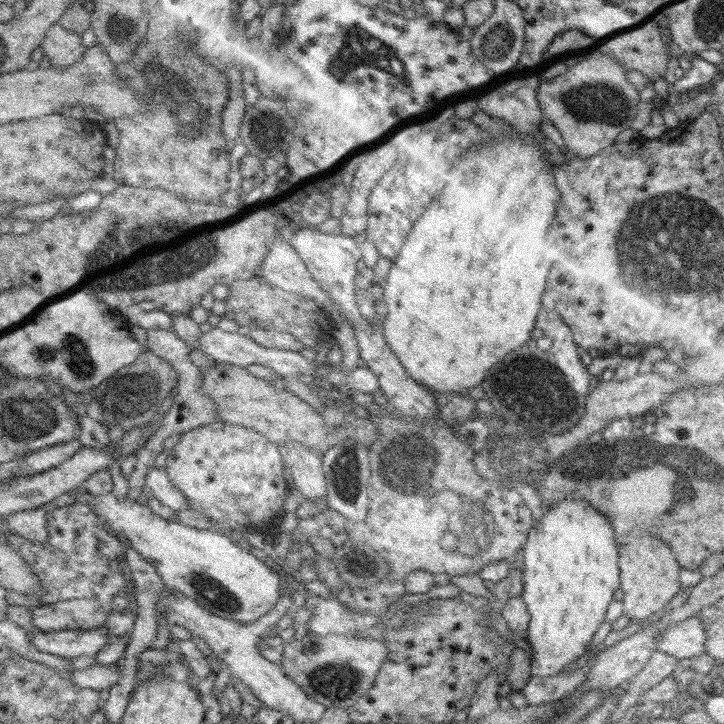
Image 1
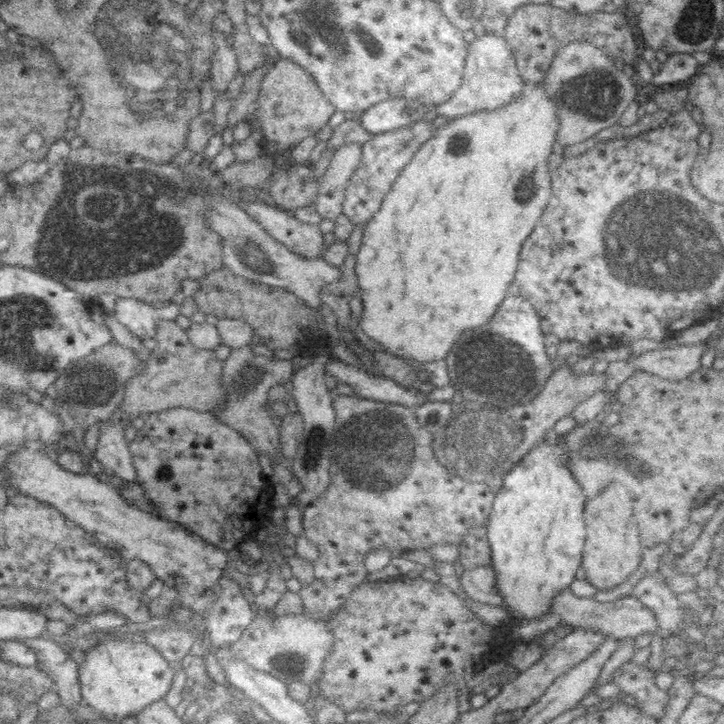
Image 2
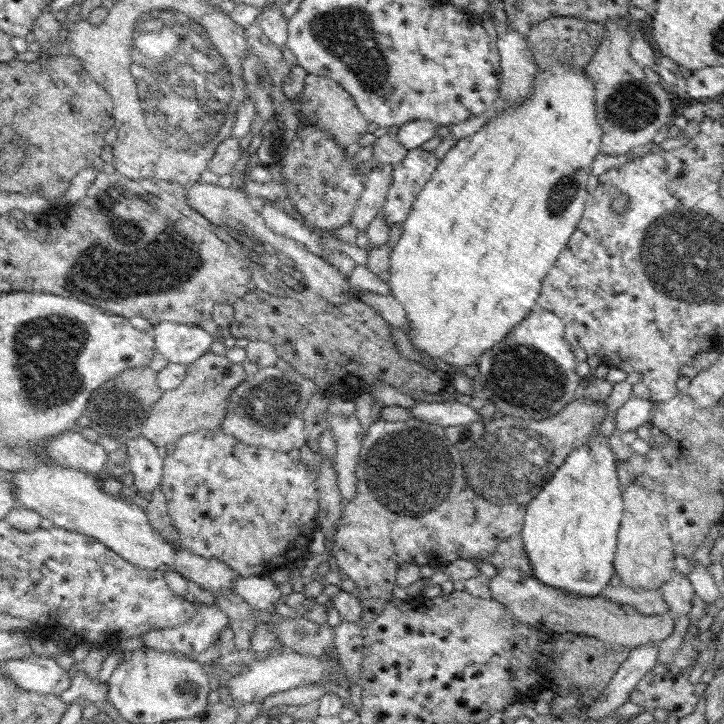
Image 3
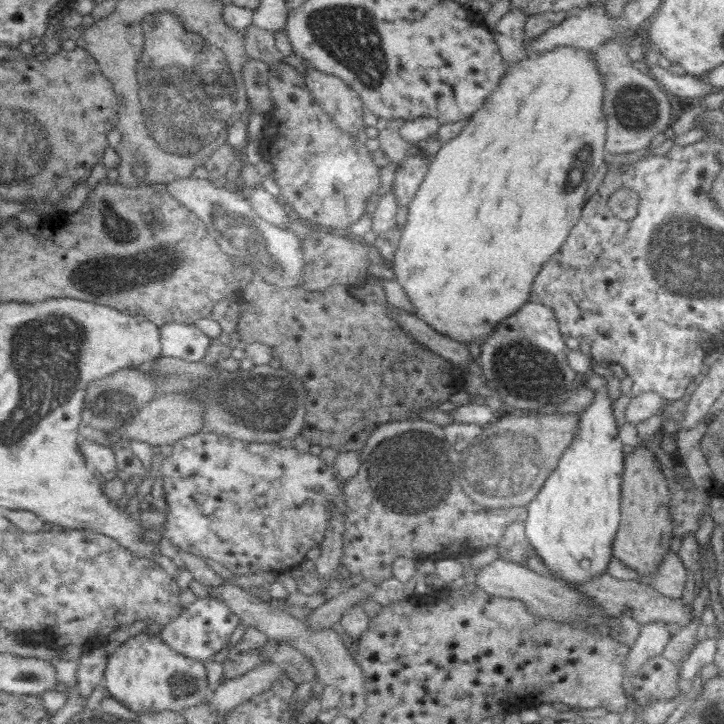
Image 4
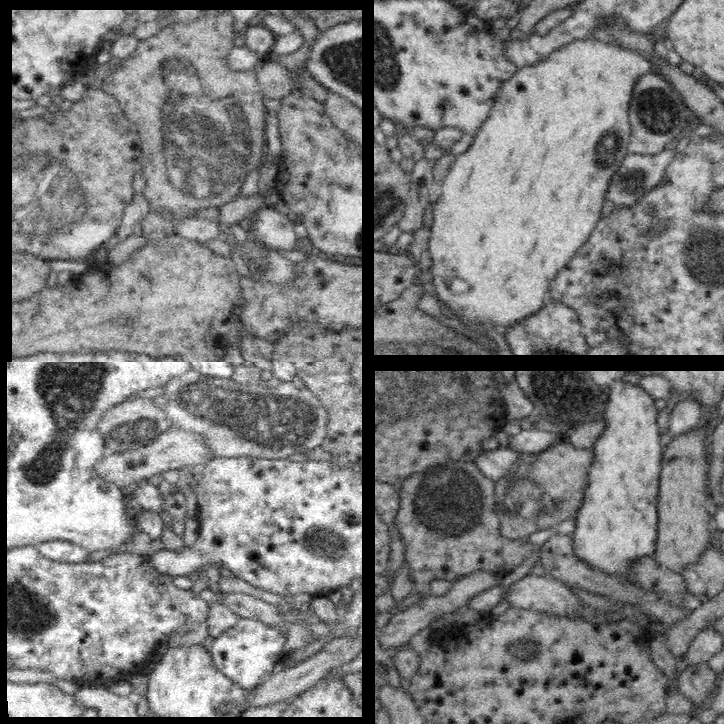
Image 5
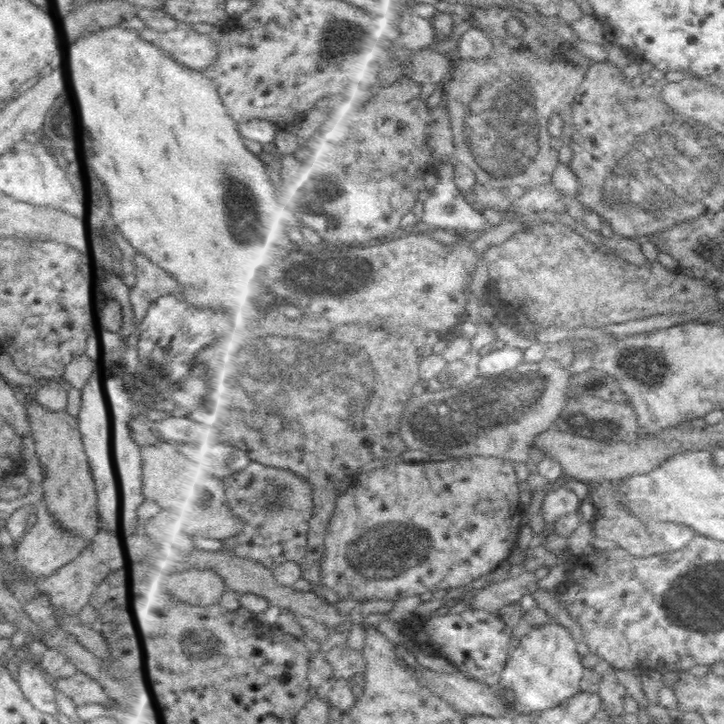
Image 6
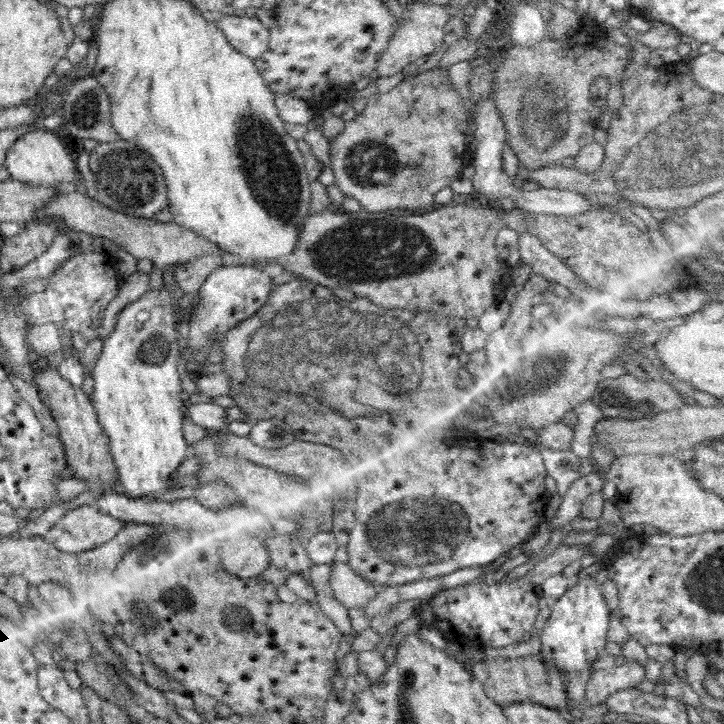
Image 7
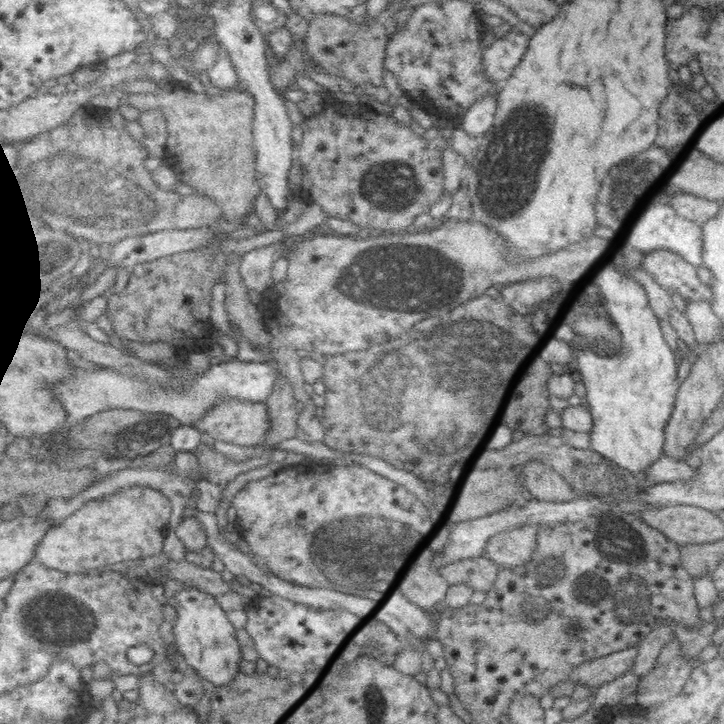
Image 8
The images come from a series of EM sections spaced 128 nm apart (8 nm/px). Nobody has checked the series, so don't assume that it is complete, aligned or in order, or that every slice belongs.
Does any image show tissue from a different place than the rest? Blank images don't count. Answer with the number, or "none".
none

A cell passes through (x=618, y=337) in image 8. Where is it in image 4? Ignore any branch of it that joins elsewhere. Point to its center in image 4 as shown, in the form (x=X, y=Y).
(x=572, y=522)

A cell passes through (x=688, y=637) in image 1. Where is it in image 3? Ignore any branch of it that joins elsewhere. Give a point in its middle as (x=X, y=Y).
(x=552, y=610)

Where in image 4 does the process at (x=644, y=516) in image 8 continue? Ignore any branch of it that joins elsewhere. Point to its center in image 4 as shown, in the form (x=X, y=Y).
(x=670, y=580)

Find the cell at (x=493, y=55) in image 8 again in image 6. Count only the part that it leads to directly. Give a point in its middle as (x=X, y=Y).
(x=195, y=50)

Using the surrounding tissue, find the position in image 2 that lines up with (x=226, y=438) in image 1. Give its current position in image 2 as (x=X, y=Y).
(x=195, y=427)

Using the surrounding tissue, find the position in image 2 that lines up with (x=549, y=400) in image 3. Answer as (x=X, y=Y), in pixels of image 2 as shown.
(x=516, y=382)

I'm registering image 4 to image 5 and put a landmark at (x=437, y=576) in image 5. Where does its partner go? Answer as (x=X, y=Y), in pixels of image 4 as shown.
(x=396, y=546)

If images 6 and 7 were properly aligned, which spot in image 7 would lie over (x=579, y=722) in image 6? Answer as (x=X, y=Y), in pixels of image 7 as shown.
(x=607, y=702)

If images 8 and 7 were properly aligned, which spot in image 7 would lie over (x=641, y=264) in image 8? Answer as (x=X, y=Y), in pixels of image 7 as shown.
(x=111, y=276)

